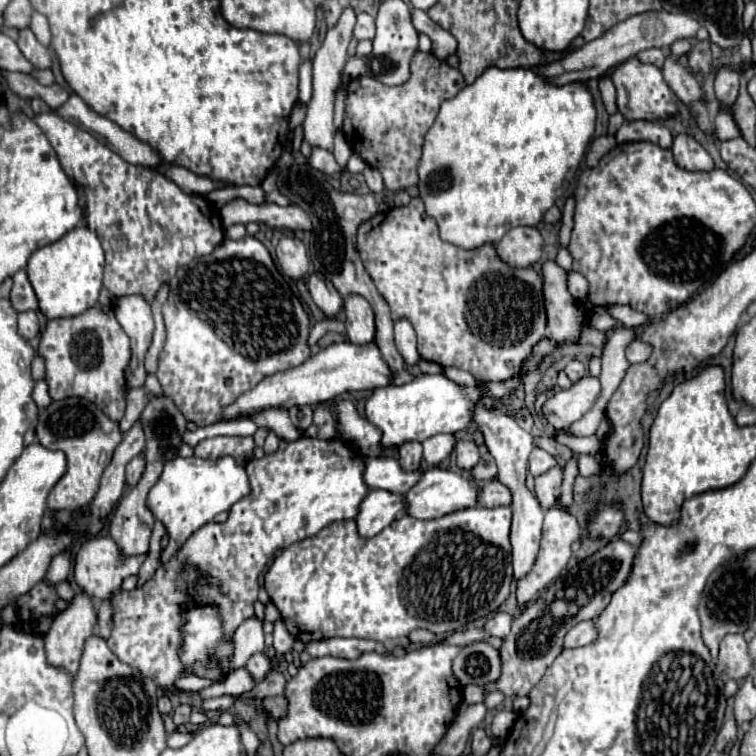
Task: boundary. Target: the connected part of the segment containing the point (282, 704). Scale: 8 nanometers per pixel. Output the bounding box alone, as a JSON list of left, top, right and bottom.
[262,696,286,718]

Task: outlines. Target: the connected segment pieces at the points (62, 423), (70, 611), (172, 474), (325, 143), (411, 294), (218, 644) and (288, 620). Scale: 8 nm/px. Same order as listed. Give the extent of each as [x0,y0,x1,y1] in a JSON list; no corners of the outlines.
[[36,398,122,512],[44,594,96,676],[148,456,250,554],[302,4,356,150],[358,198,546,382],[180,606,234,682],[264,506,512,650]]

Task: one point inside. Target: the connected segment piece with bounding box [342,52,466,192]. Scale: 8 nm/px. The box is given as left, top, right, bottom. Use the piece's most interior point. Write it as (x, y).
(385, 126)

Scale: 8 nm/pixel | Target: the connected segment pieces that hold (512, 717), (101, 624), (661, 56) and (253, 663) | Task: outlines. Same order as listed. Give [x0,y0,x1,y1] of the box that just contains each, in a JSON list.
[[492,710,516,739],[96,600,114,640],[636,50,666,66],[246,654,270,682]]

